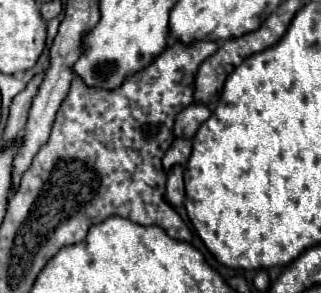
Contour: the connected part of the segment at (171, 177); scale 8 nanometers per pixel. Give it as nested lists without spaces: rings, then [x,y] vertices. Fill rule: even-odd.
[[[175,165],[167,175],[167,200],[175,206],[181,207],[185,199],[183,167]]]

